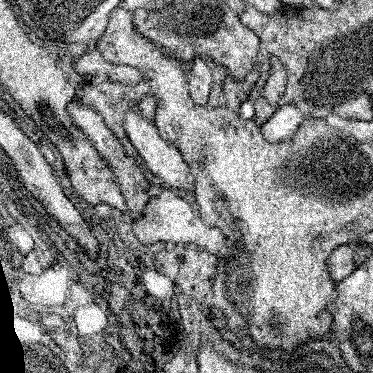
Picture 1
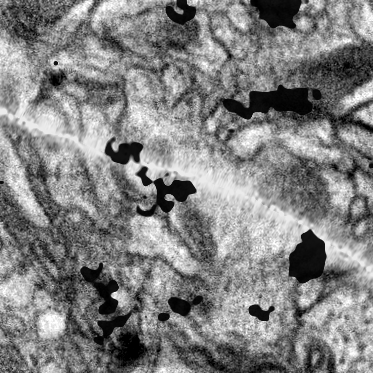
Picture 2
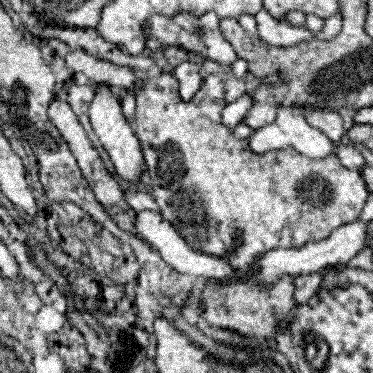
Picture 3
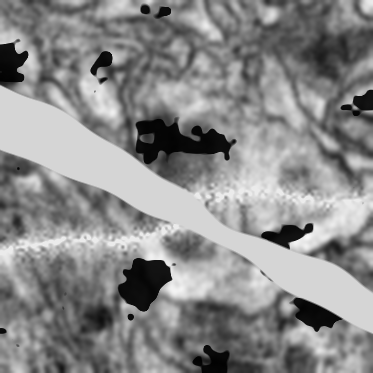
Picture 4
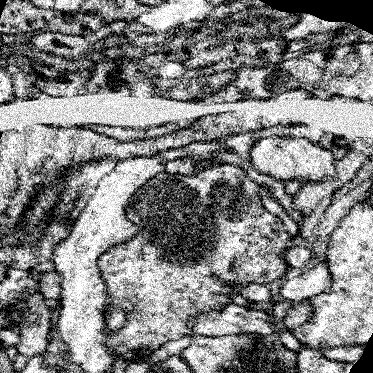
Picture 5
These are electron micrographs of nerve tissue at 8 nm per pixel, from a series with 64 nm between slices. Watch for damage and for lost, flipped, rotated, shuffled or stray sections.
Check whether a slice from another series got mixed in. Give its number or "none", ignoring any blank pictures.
none

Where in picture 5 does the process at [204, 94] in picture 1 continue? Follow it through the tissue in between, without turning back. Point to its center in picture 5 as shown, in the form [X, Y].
[295, 258]

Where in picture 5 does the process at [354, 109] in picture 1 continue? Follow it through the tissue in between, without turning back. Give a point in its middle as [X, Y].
[253, 361]

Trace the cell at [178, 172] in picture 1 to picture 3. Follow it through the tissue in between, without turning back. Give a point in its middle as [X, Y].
[115, 133]

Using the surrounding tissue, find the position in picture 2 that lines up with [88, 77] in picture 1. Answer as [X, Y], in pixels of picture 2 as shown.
[55, 77]

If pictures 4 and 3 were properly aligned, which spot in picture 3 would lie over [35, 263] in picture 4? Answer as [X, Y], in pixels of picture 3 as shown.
[49, 255]

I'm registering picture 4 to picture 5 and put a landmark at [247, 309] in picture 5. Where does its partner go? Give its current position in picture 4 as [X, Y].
[255, 67]

